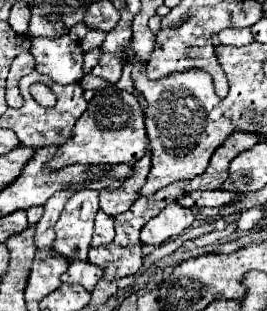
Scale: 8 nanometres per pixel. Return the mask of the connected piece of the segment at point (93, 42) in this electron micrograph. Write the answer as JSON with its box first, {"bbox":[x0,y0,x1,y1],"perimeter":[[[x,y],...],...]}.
{"bbox":[80,31,106,53],"perimeter":[[[88,31],[84,39],[80,41],[80,49],[82,49],[84,53],[88,53],[88,51],[100,47],[100,43],[104,41],[105,37],[106,33],[102,33],[102,31]]]}

